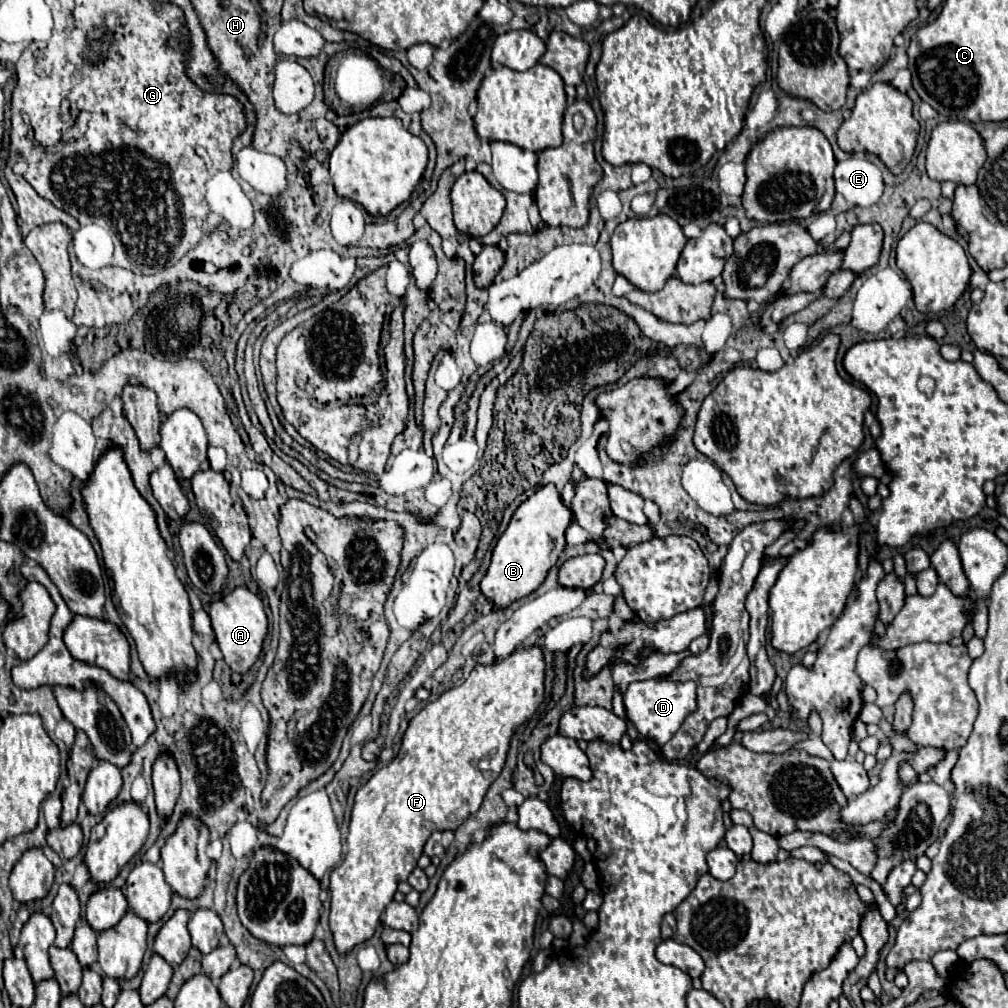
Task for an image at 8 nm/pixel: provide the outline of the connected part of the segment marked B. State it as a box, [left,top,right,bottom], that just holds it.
[481,484,573,608]

